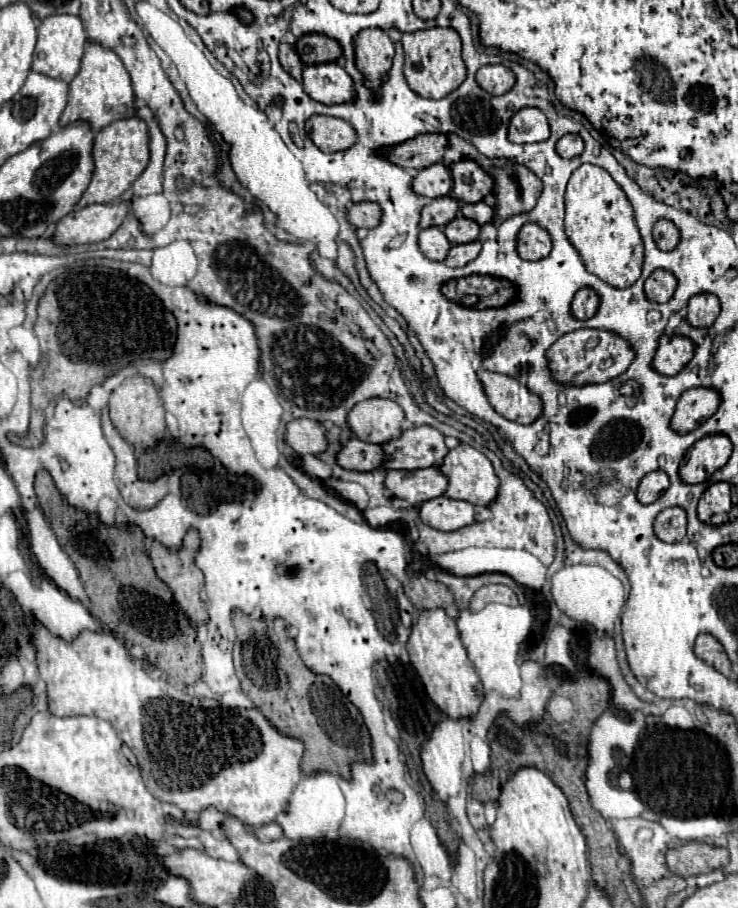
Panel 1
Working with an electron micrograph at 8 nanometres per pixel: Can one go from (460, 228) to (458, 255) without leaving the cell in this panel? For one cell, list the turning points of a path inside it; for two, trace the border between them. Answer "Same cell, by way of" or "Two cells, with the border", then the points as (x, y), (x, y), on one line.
Two cells, with the border (452, 245), (461, 245), (464, 243), (471, 243), (472, 241), (478, 240)

